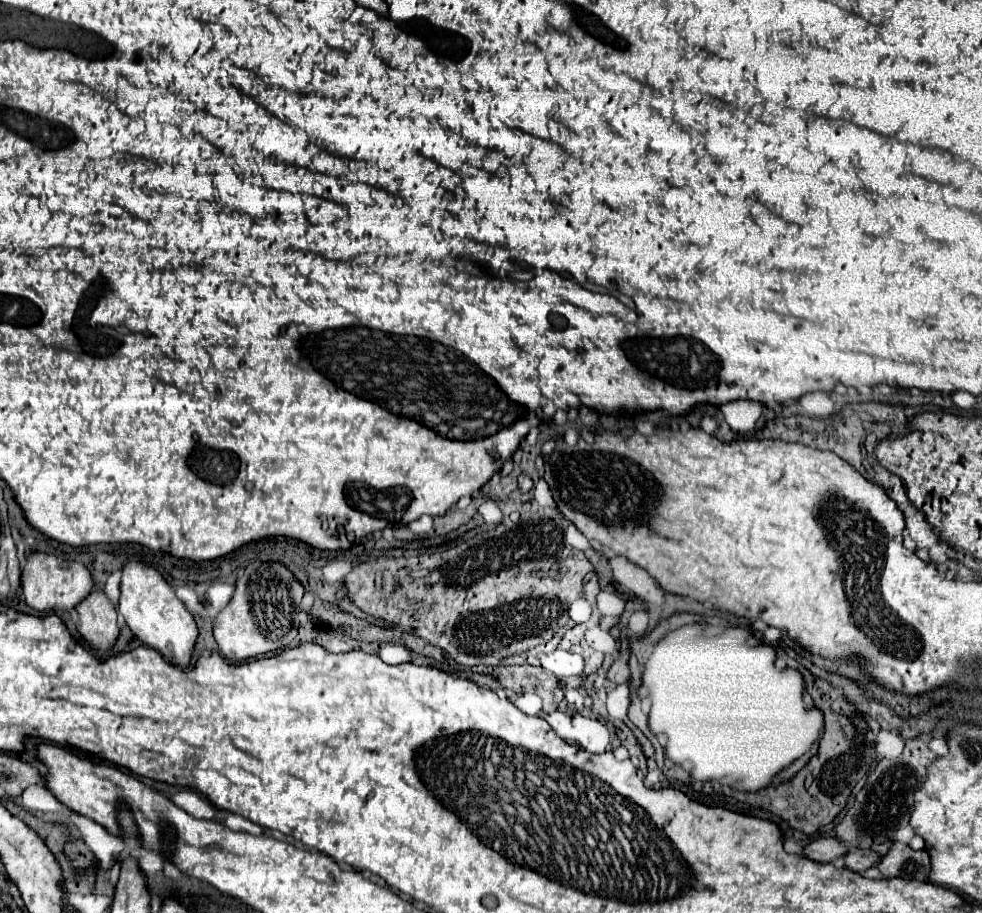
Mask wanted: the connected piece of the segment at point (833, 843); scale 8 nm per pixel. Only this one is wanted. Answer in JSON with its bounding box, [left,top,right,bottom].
[804,837,848,863]

